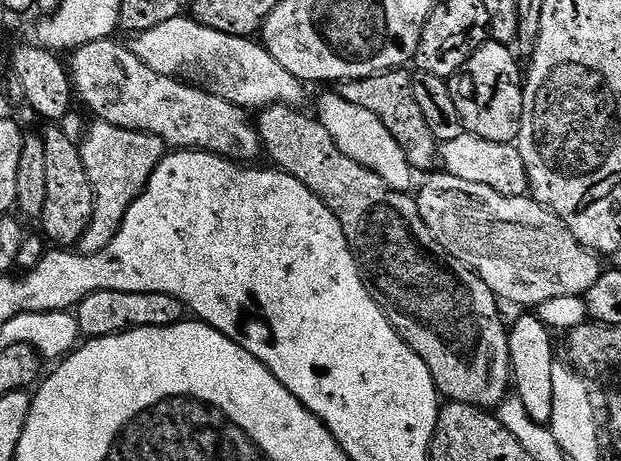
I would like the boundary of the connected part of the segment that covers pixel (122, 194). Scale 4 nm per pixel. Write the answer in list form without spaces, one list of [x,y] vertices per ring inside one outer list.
[[[94,122],[87,130],[86,137],[80,140],[80,147],[84,170],[94,191],[94,213],[88,230],[76,248],[81,255],[91,256],[104,250],[104,246],[116,238],[124,222],[124,214],[128,214],[132,202],[136,202],[136,198],[145,190],[146,183],[152,178],[163,156],[167,155],[168,149],[165,142],[152,134],[124,130],[120,126],[101,122]]]

